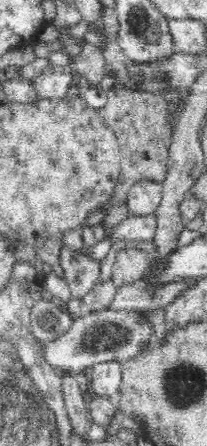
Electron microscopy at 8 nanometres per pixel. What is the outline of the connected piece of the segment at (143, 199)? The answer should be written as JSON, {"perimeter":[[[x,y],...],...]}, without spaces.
{"perimeter":[[[138,181],[130,187],[126,200],[130,215],[153,214],[162,200],[162,185],[153,181]]]}

